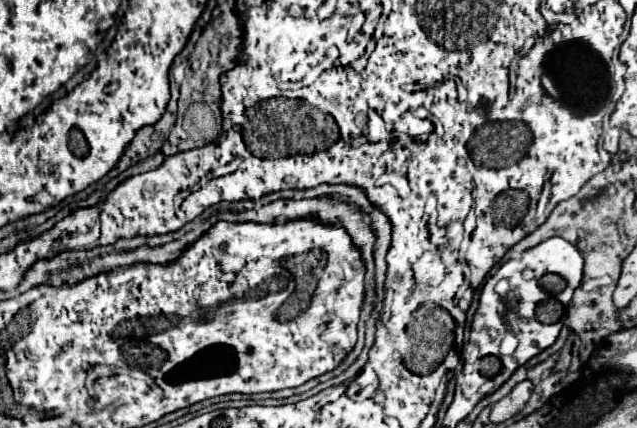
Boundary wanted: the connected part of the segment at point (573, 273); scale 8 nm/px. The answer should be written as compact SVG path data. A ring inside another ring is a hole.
M551 237L537 247L523 251L523 269L533 269L537 277L547 273L561 275L567 281L565 291L557 295L563 305L569 305L573 291L583 279L583 257L569 241L561 237Z

